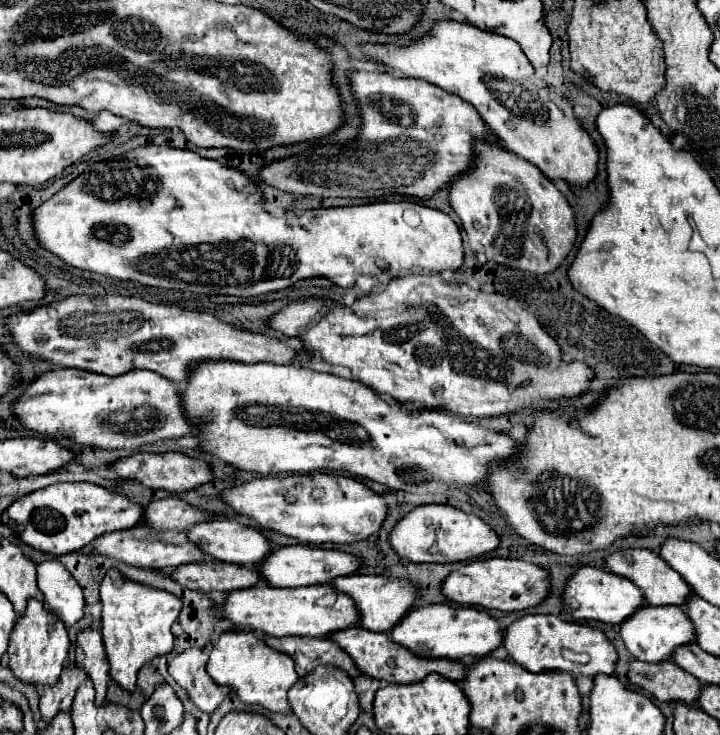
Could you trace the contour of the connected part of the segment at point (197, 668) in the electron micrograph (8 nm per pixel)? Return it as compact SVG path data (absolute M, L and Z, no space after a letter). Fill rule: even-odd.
M188 648L186 652L178 654L170 666L170 676L188 692L190 700L204 712L212 712L230 692L228 686L216 684L208 672L208 650L204 648Z

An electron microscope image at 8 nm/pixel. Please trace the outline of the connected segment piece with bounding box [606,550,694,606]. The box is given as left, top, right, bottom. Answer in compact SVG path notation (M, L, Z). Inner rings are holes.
M620 550L620 552L614 552L612 556L606 558L606 566L608 566L614 574L632 580L632 582L644 592L644 596L648 598L648 602L650 602L652 606L666 606L666 604L684 606L684 604L688 602L688 598L694 596L692 586L688 586L688 582L686 582L676 570L672 570L672 568L670 568L656 552L652 552L652 550Z

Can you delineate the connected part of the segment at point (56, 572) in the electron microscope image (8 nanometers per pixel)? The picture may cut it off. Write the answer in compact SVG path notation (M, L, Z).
M46 560L38 564L38 586L44 594L48 608L62 618L66 626L78 624L84 616L84 596L74 576L64 570L58 560Z

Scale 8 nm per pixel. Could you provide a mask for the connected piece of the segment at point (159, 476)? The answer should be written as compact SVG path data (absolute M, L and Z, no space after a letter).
M138 452L138 454L132 454L128 458L122 458L122 460L114 462L110 466L110 470L116 472L116 474L120 474L122 478L132 478L136 482L142 482L144 486L168 490L172 494L182 494L182 492L188 492L192 488L198 488L198 486L214 480L212 464L210 462L196 460L196 458L188 458L182 452L164 452L164 454Z

